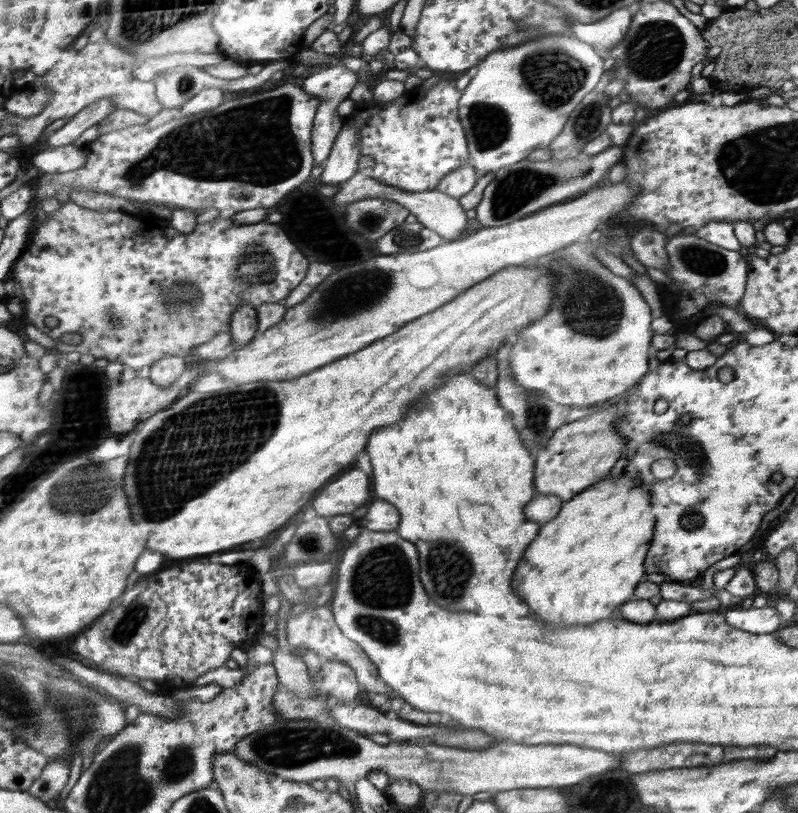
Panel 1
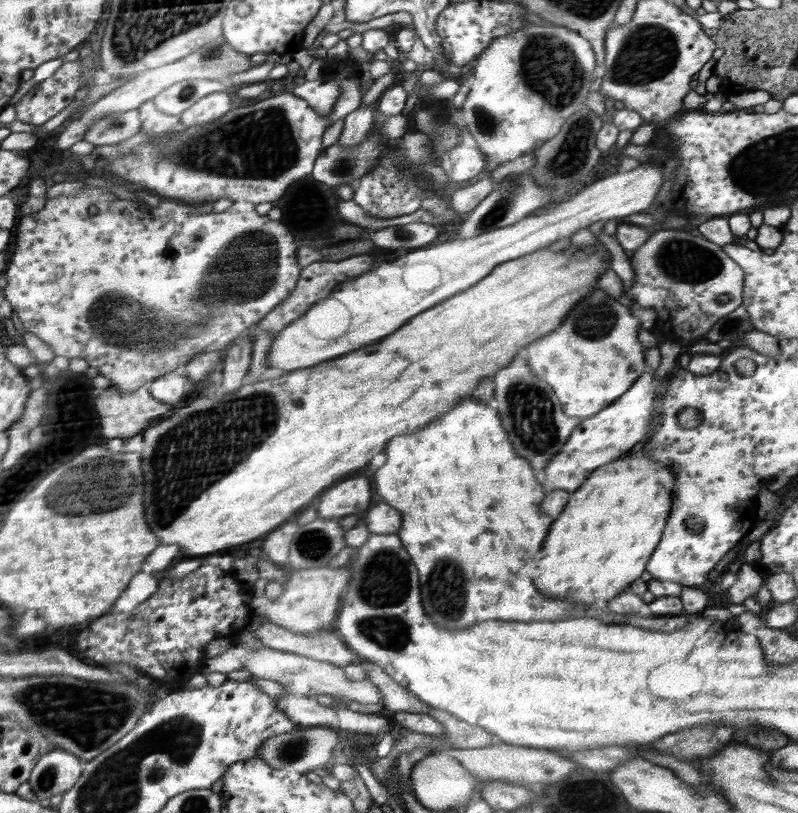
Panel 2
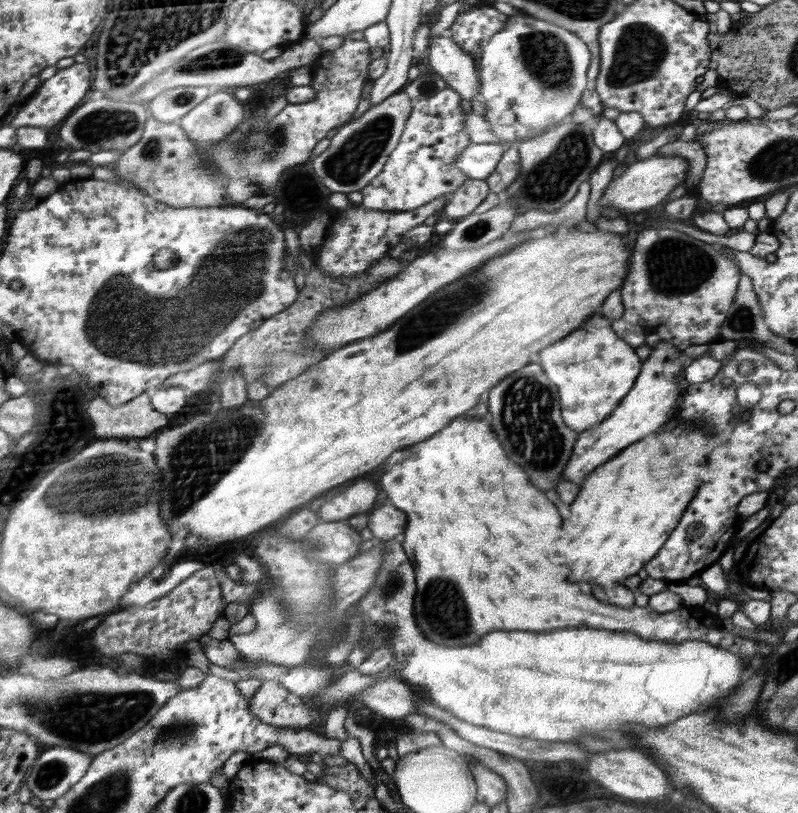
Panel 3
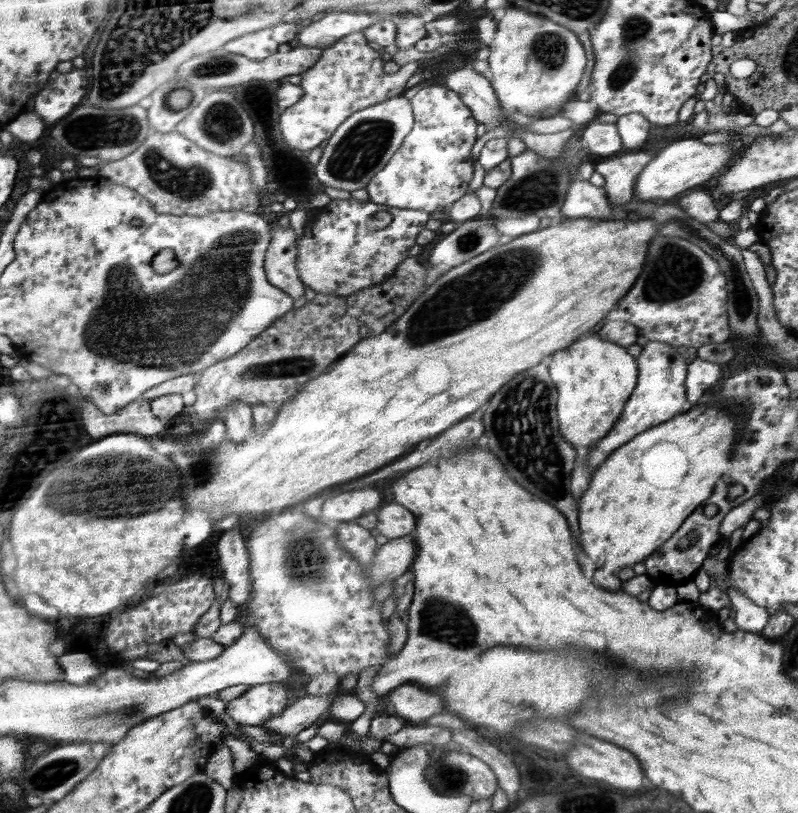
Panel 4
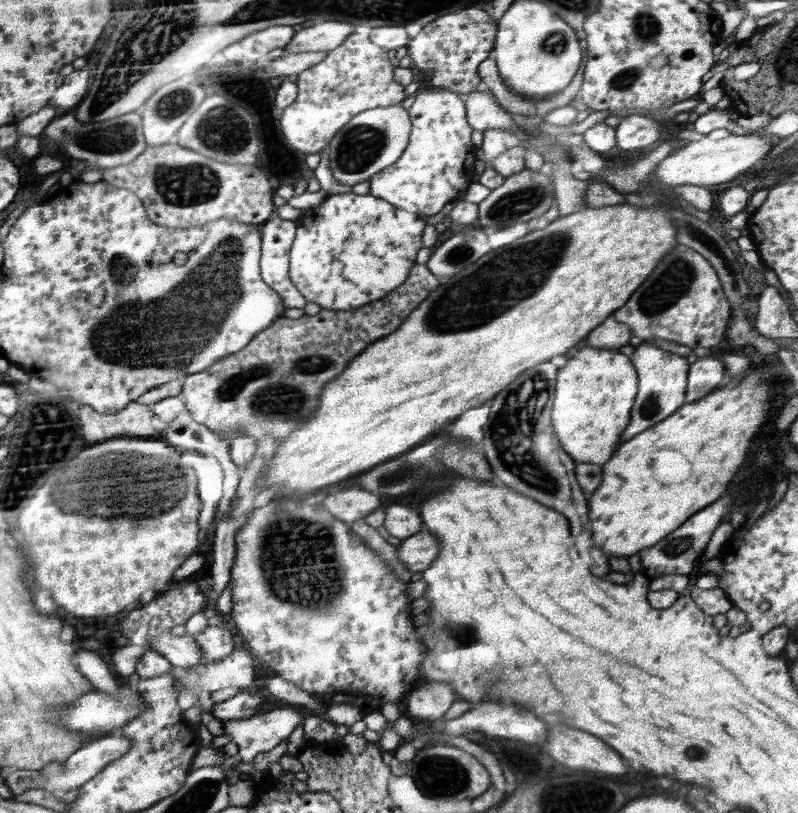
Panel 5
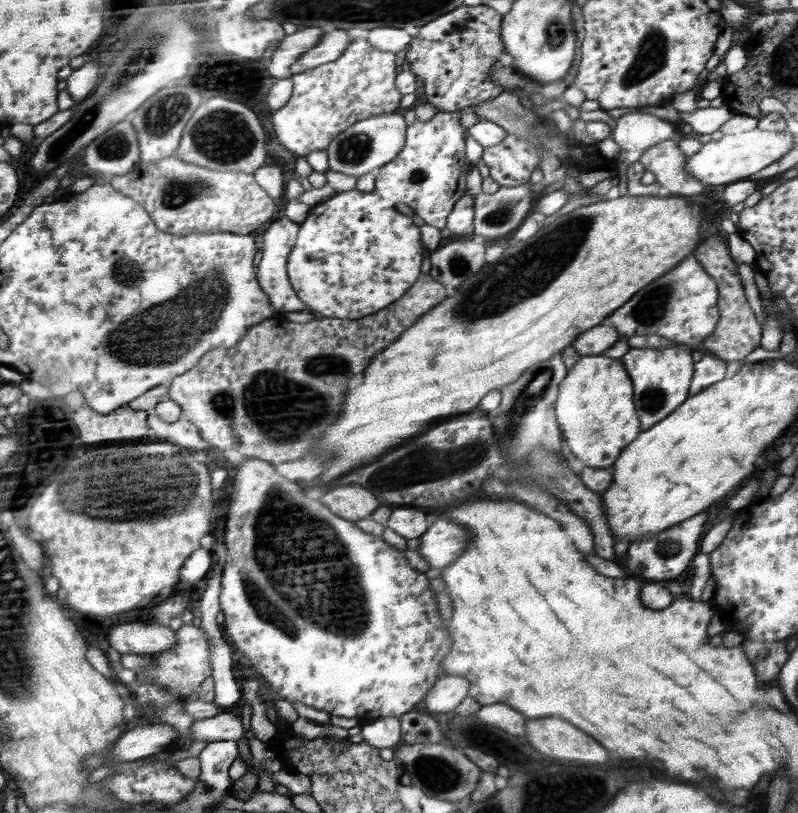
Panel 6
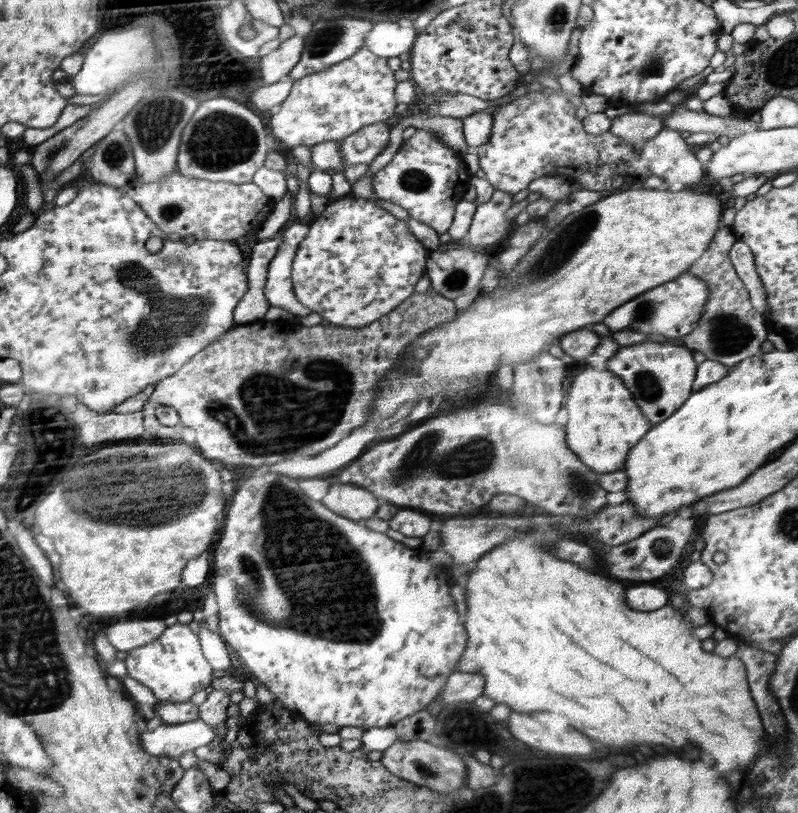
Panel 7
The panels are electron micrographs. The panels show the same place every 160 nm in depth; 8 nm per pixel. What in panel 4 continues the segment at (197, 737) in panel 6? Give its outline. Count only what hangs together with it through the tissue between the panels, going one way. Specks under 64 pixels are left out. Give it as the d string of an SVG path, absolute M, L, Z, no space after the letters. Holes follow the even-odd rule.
M339 686L334 689L331 695L324 697L306 695L296 700L292 706L288 706L286 710L276 714L270 721L264 722L261 727L270 731L275 735L283 735L284 737L295 736L309 728L320 718L321 714L328 712L332 702L336 702L343 693L354 693L354 689L343 691Z

